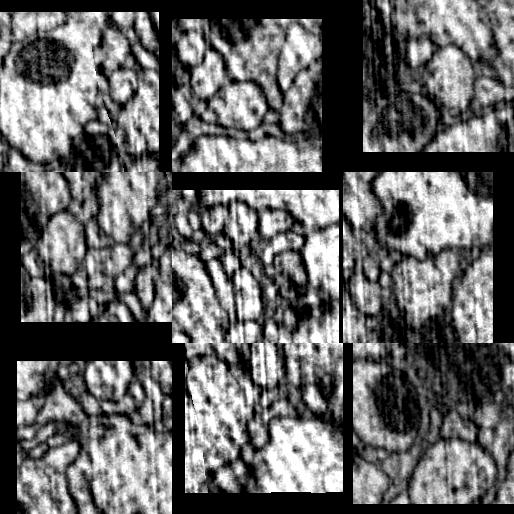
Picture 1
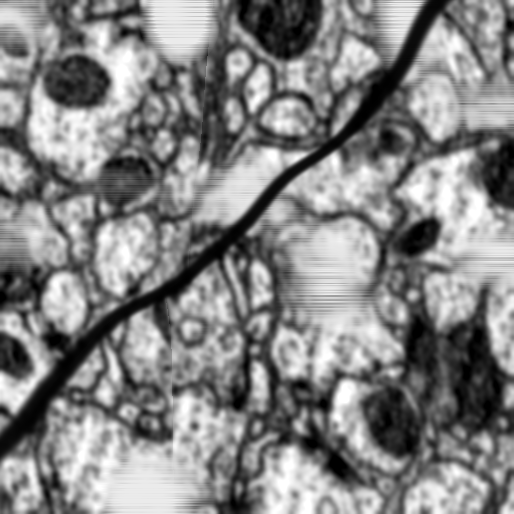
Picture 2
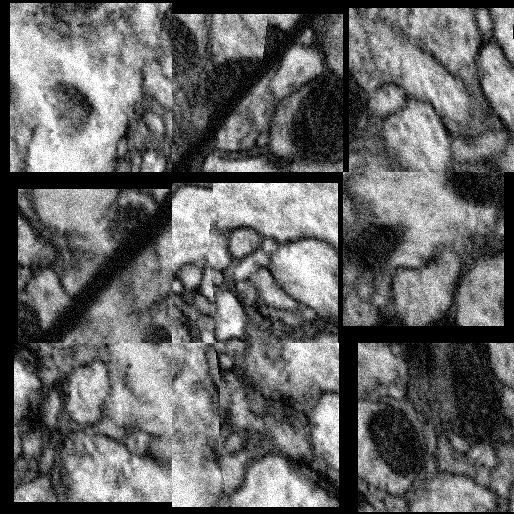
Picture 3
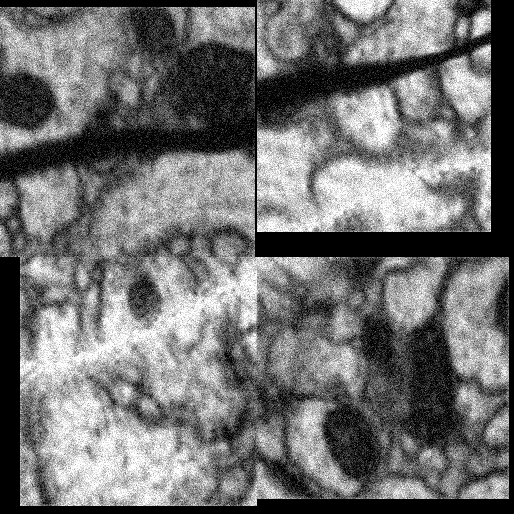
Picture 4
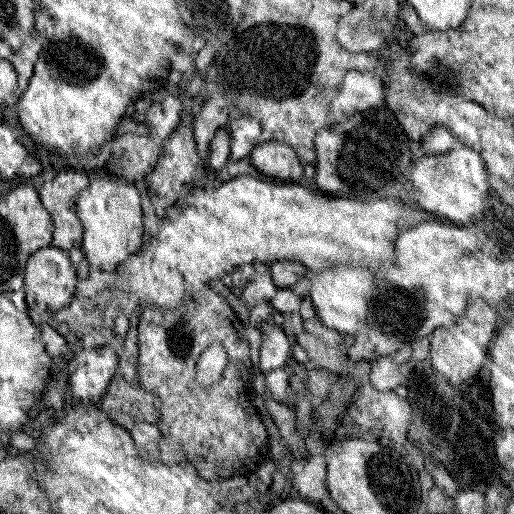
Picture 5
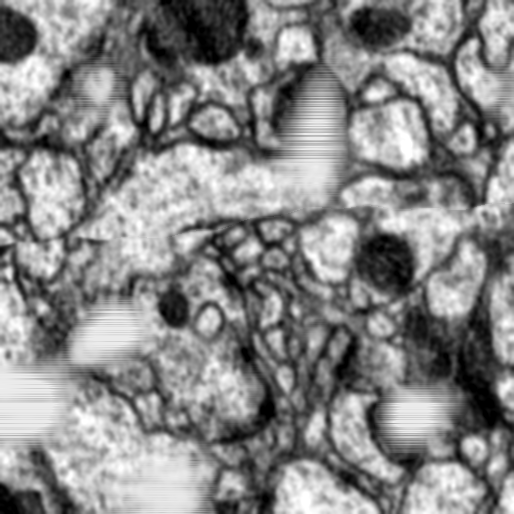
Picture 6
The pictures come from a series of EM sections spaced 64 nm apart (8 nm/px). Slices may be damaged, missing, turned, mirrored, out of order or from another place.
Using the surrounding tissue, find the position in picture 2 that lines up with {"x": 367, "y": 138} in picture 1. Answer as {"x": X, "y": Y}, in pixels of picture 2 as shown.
{"x": 354, "y": 166}

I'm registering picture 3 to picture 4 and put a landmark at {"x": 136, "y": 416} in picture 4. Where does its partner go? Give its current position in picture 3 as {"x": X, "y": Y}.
{"x": 153, "y": 464}

